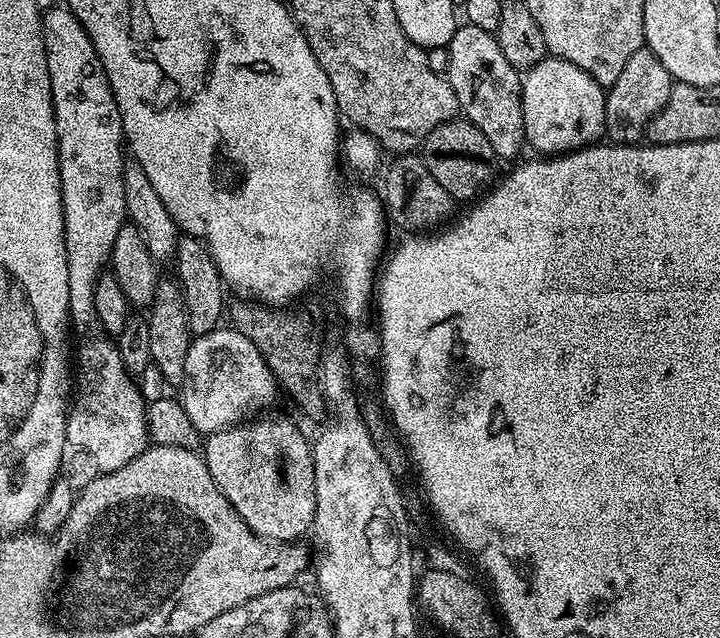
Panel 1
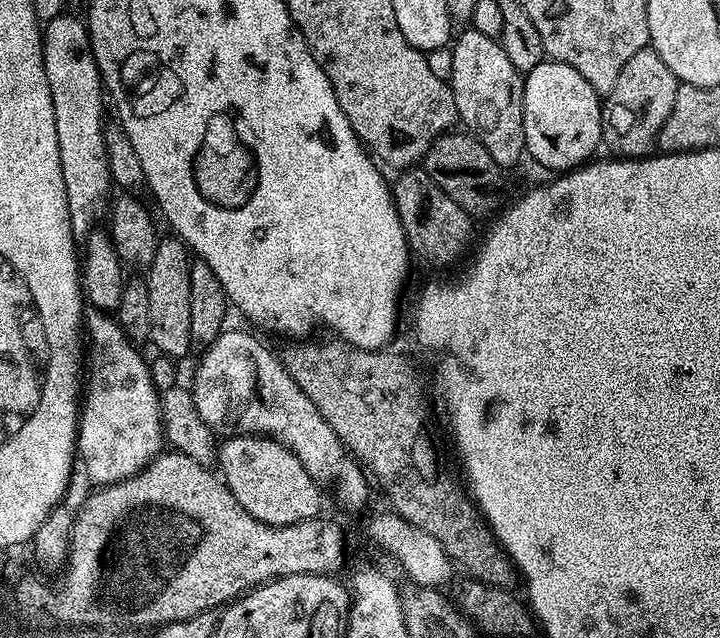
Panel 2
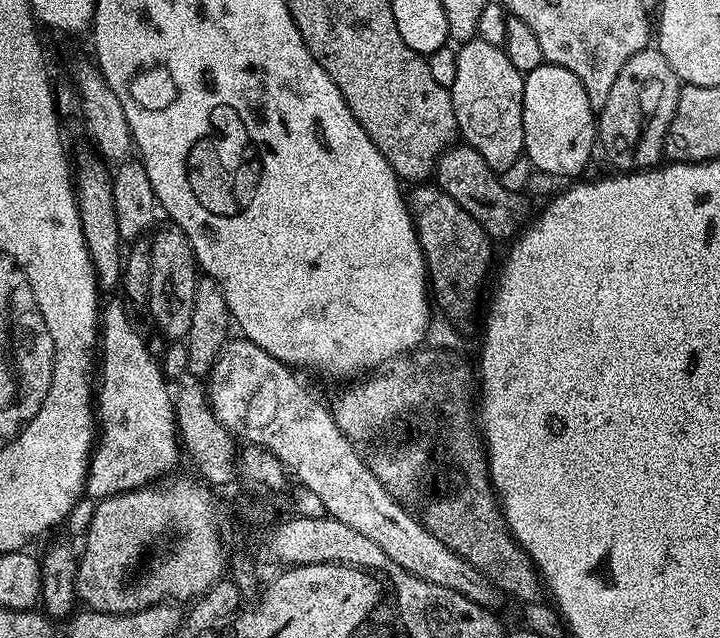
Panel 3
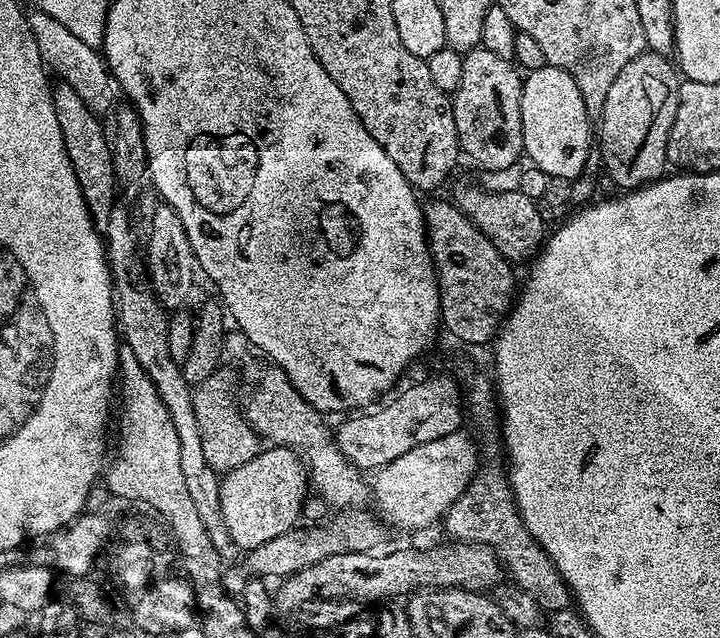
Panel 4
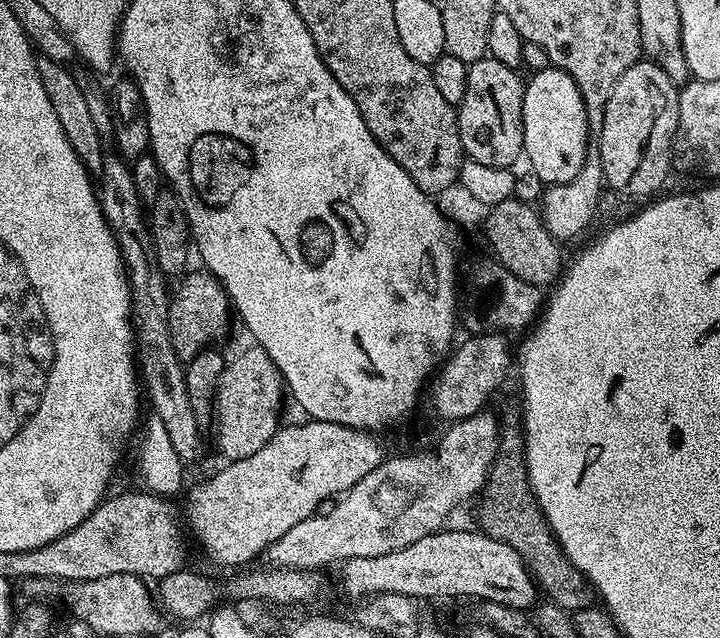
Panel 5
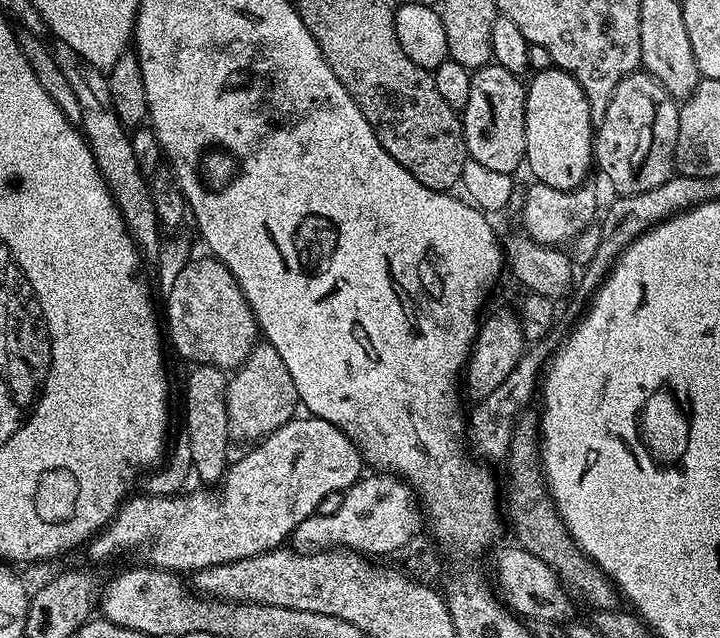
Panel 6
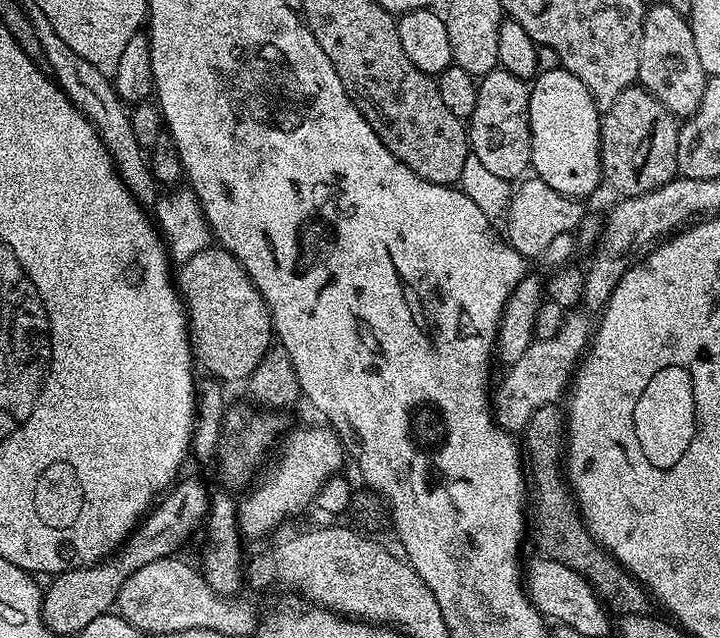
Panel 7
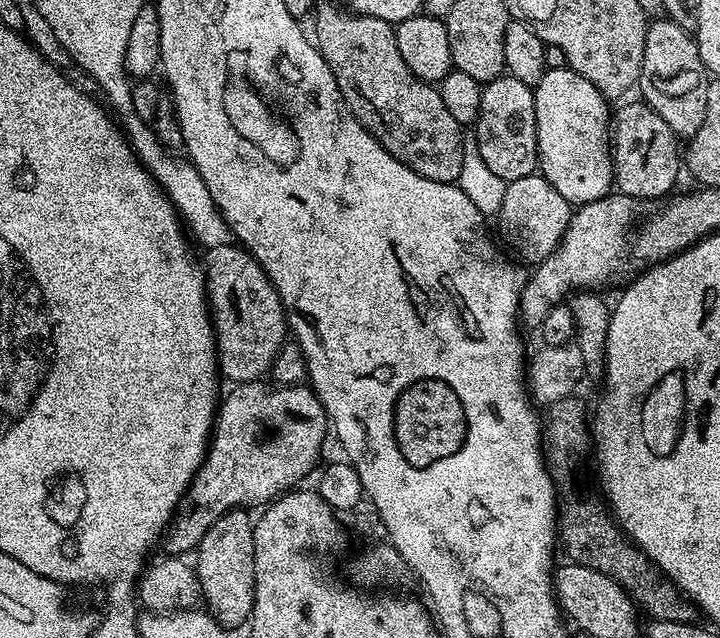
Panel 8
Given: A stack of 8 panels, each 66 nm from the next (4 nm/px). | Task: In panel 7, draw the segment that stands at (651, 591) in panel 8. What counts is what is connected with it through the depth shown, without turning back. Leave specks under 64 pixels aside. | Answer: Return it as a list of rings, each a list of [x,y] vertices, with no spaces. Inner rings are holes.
[[[555,403],[542,406],[542,410],[535,412],[522,433],[522,448],[526,453],[526,468],[530,473],[534,500],[536,496],[536,505],[530,508],[530,524],[536,527],[539,551],[554,562],[562,562],[562,566],[570,566],[570,570],[578,570],[578,574],[585,576],[604,601],[605,608],[620,616],[643,616],[649,611],[648,589],[589,534],[588,526],[580,515],[580,505],[572,495],[562,463],[566,456],[565,432],[565,409]]]

